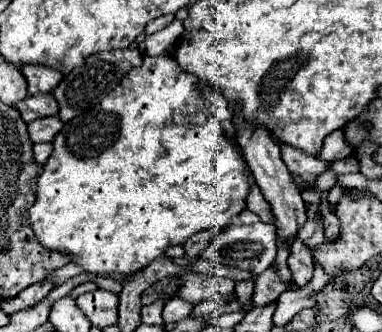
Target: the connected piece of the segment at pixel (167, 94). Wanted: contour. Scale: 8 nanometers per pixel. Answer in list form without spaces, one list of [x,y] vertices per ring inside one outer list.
[[[145,56],[143,66],[133,68],[123,80],[127,82],[121,82],[115,90],[111,90],[95,110],[73,118],[73,122],[63,124],[61,132],[53,140],[53,152],[43,166],[43,174],[37,180],[37,198],[29,210],[29,222],[41,246],[61,252],[69,258],[69,262],[79,264],[85,272],[97,272],[97,274],[111,274],[111,272],[131,274],[135,270],[141,270],[143,266],[149,266],[149,262],[153,262],[155,258],[165,256],[169,246],[183,244],[187,238],[205,228],[221,230],[229,226],[231,218],[237,216],[241,210],[245,210],[245,198],[249,194],[249,180],[243,174],[245,162],[239,156],[237,148],[231,146],[231,142],[225,138],[217,116],[209,112],[205,100],[197,94],[195,90],[197,78],[193,74],[183,72],[181,66],[171,56],[157,56],[157,58]]]

